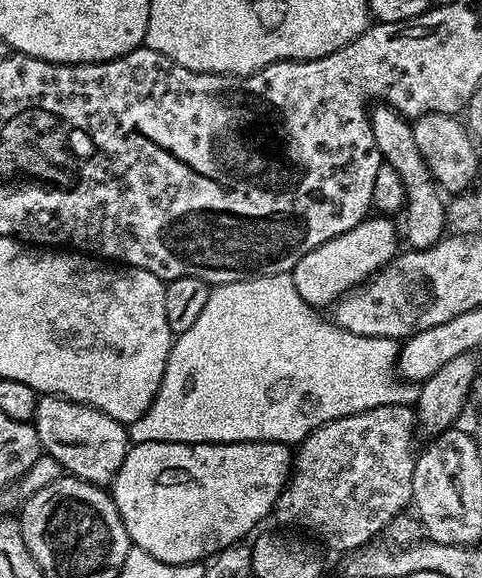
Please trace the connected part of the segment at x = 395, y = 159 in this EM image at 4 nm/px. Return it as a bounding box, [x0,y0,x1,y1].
[370,104,446,250]

